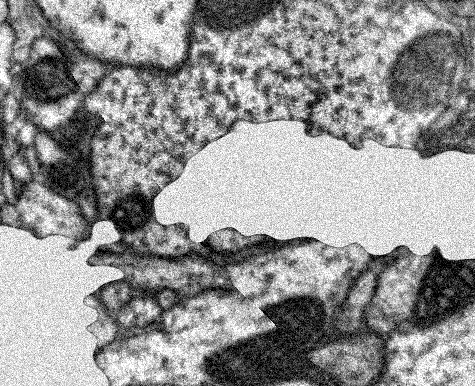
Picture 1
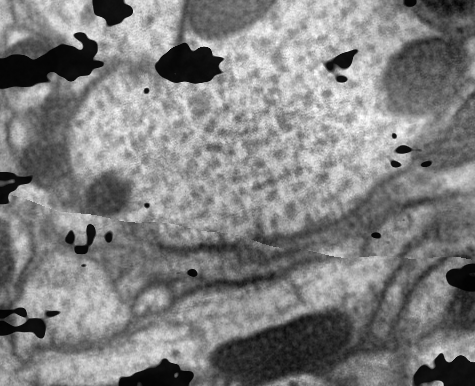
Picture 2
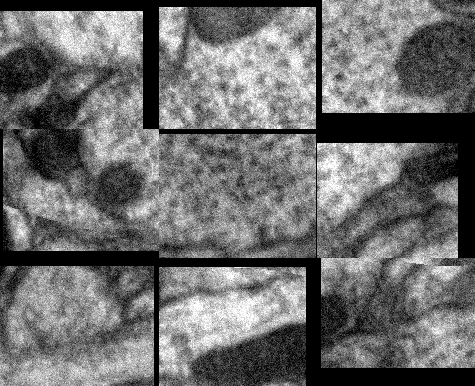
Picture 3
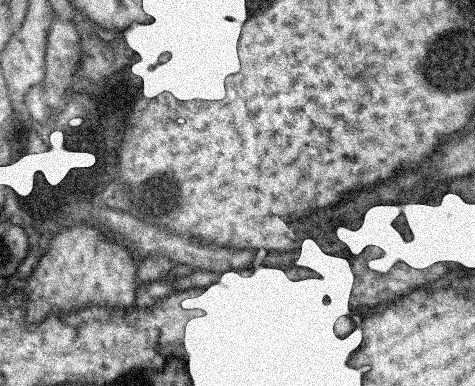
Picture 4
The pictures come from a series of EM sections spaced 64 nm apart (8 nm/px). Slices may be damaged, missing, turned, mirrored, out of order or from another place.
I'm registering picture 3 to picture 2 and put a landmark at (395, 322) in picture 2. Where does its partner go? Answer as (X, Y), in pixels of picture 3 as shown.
(393, 302)

